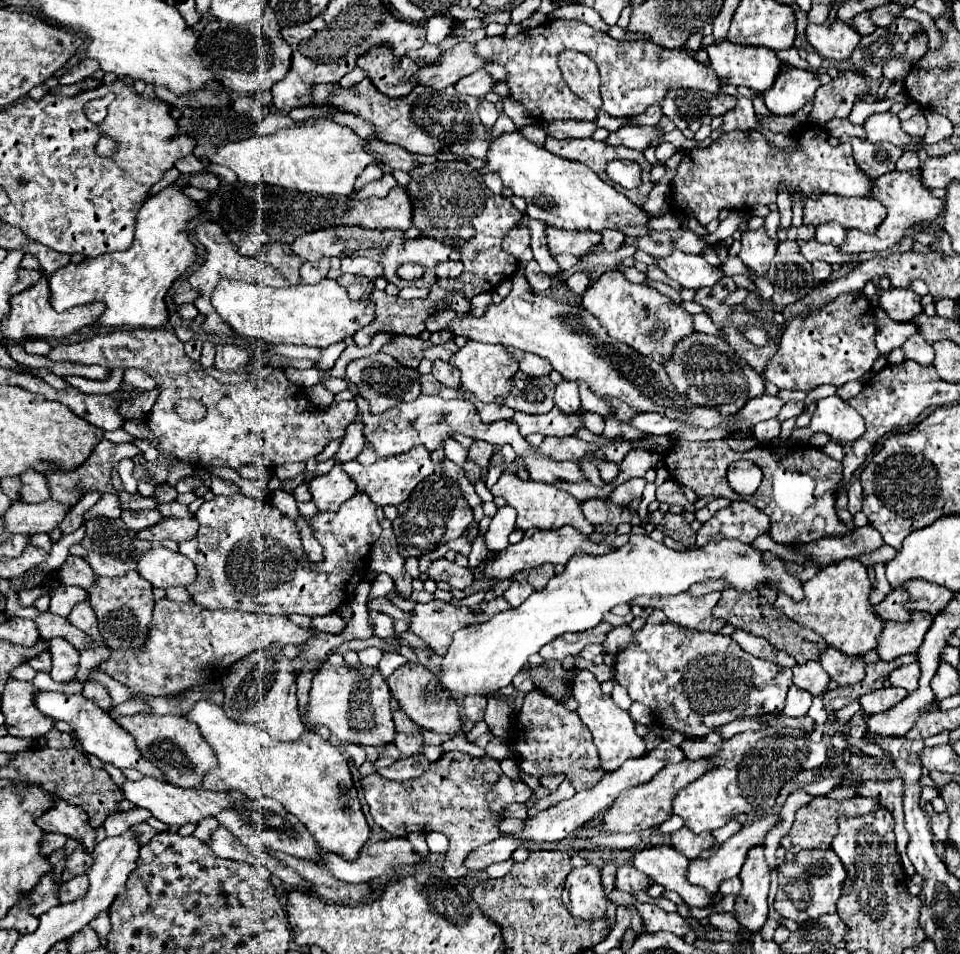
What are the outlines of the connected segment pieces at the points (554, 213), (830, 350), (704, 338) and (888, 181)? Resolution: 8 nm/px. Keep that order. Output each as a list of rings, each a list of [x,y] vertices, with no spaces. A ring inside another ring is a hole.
[[[519,132],[503,134],[497,140],[491,140],[485,160],[487,166],[481,168],[481,174],[499,172],[503,184],[509,186],[515,196],[527,200],[527,214],[531,218],[547,222],[549,226],[593,232],[617,228],[625,236],[633,238],[647,236],[651,232],[647,226],[651,214],[647,214],[641,206],[635,206],[627,196],[603,182],[593,170],[589,170],[581,162],[571,162],[549,154],[545,148],[537,148]]]
[[[863,292],[839,294],[825,308],[811,312],[811,316],[805,320],[795,318],[785,328],[779,348],[777,348],[777,354],[769,360],[763,376],[765,376],[765,380],[773,382],[775,386],[779,386],[783,390],[811,392],[823,384],[833,384],[833,386],[841,388],[849,380],[861,380],[873,368],[875,360],[881,356],[877,346],[873,346],[873,338],[875,338],[875,314],[873,314],[873,306],[867,300],[867,296]]]
[[[695,332],[683,338],[669,362],[663,364],[671,382],[679,394],[687,394],[693,404],[709,406],[719,410],[719,414],[735,414],[751,398],[765,394],[765,380],[757,374],[725,340]]]
[[[889,172],[877,180],[873,180],[873,198],[879,198],[879,202],[887,208],[887,218],[877,228],[875,234],[865,234],[859,230],[847,230],[847,240],[841,246],[843,254],[859,254],[859,252],[883,252],[891,248],[893,244],[901,242],[905,236],[911,234],[911,230],[919,226],[931,226],[937,216],[943,214],[943,198],[937,198],[931,194],[931,190],[921,182],[921,172]]]

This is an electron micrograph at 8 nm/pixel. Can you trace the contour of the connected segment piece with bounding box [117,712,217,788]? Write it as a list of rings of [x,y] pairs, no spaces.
[[[153,712],[135,714],[135,716],[121,716],[117,720],[135,740],[139,752],[159,766],[159,770],[167,776],[167,780],[181,788],[201,788],[203,776],[217,768],[217,758],[211,746],[201,738],[197,724],[189,722],[183,716],[157,716]]]

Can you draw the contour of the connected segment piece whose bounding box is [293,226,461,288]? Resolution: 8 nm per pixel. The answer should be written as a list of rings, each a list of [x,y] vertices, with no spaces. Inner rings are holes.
[[[333,226],[333,228],[323,228],[323,230],[315,230],[315,232],[307,232],[303,236],[299,236],[293,242],[293,252],[309,262],[317,262],[325,256],[367,256],[375,262],[379,262],[385,270],[385,278],[387,282],[395,284],[397,288],[405,288],[405,286],[417,286],[417,288],[431,288],[437,282],[437,274],[435,274],[435,266],[447,260],[461,260],[461,254],[457,248],[443,244],[439,240],[433,238],[411,238],[407,240],[405,234],[401,230],[369,230],[363,226]],[[403,262],[419,262],[425,266],[425,276],[417,282],[405,282],[397,276],[397,268]]]

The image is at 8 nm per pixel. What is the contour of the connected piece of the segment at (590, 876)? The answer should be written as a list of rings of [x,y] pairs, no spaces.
[[[593,864],[573,868],[563,888],[563,904],[573,918],[599,920],[607,912],[607,898],[601,884],[601,874]]]

